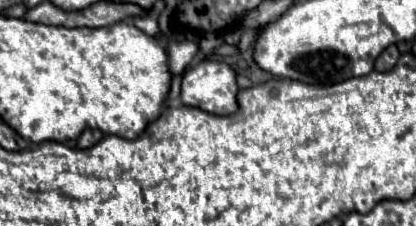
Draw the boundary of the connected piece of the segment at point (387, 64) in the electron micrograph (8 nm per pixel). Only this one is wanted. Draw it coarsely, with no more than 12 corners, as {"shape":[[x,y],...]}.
{"shape":[[396,45],[376,59],[376,71],[390,71],[400,57]]}

